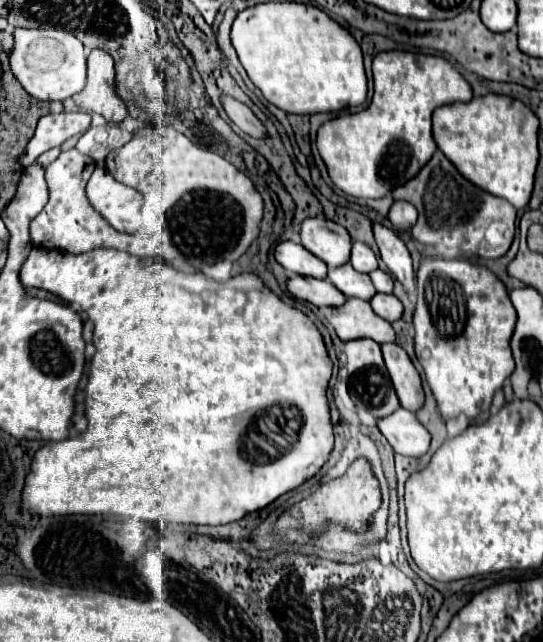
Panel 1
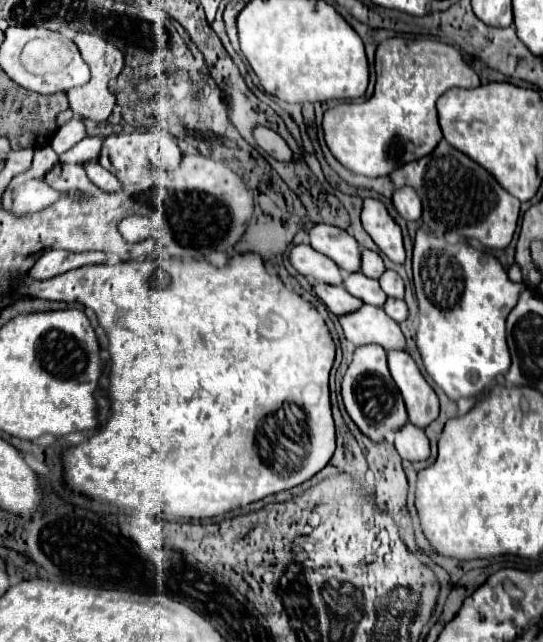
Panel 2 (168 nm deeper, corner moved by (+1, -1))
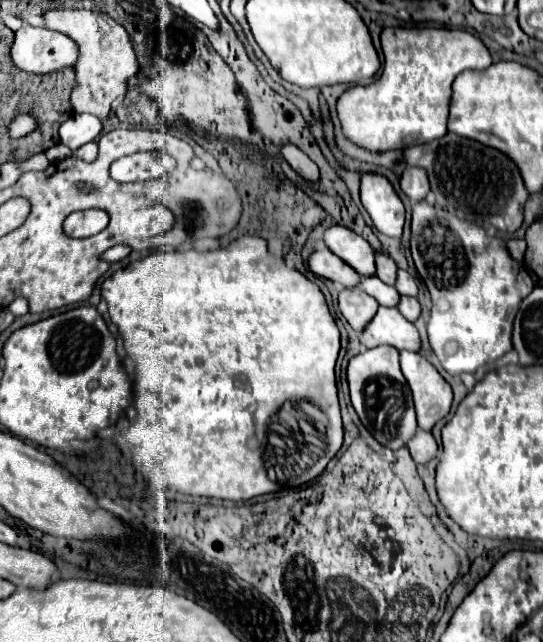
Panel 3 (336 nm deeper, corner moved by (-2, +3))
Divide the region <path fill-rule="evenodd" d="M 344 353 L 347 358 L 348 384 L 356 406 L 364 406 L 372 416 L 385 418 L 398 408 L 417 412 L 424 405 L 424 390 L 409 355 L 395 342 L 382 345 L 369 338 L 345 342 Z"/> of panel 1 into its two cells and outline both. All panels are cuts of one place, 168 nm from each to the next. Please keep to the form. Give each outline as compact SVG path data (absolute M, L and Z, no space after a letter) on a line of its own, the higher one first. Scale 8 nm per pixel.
M369 338L349 340L345 343L344 353L347 358L345 364L348 371L350 394L354 398L354 404L364 406L376 419L385 418L385 416L398 410L401 404L393 384L389 380L389 375L387 375L381 345Z
M395 342L381 345L387 375L399 398L401 408L417 412L424 405L424 390L421 376L418 374L409 355Z

